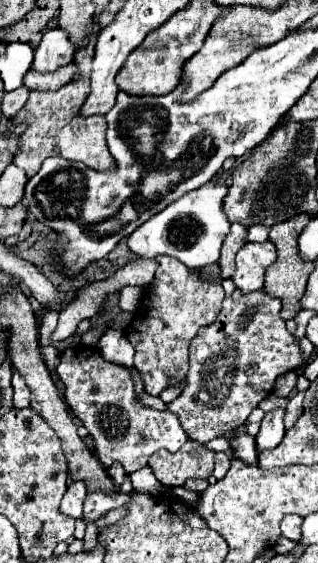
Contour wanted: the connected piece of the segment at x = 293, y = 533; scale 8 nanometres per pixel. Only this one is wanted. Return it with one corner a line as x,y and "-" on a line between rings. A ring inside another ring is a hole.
288,514
288,516
284,516
284,520
282,520
282,536
286,536
288,540
294,540
294,542
300,542
300,538
302,538
302,516
298,516
298,514

